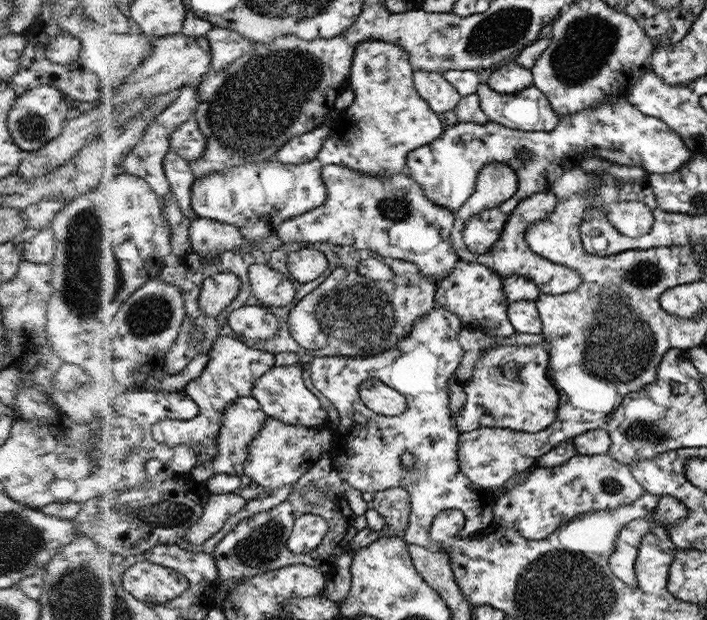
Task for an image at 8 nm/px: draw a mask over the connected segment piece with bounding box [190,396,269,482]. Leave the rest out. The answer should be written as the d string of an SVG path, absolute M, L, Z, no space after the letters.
M254 396L242 397L234 401L222 417L222 429L218 435L218 448L220 448L218 457L214 457L214 461L206 461L192 469L190 472L192 476L198 482L208 482L210 478L214 478L220 473L240 476L246 474L245 464L250 459L250 445L262 433L264 425L268 423L268 417L261 401Z

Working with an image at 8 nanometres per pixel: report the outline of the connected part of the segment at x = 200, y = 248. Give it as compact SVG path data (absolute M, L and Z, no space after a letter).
M199 217L190 226L189 238L194 251L200 255L221 255L239 248L244 240L244 233L238 225Z

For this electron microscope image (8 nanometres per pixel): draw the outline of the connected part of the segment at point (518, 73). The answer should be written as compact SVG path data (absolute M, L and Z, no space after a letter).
M514 60L494 71L487 80L491 89L510 95L533 86L533 72Z

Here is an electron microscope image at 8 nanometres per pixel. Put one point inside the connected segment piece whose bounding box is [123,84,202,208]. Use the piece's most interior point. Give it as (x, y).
(148, 161)

